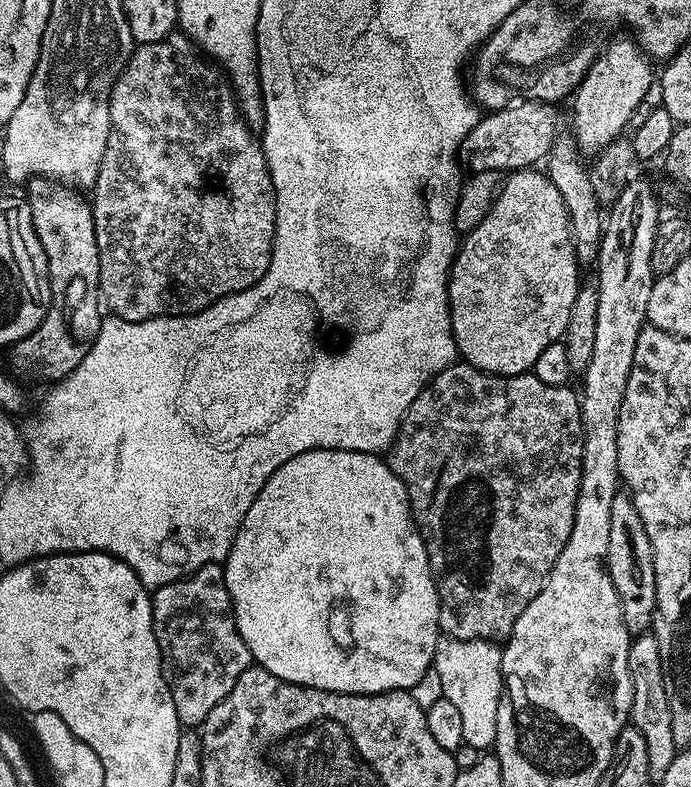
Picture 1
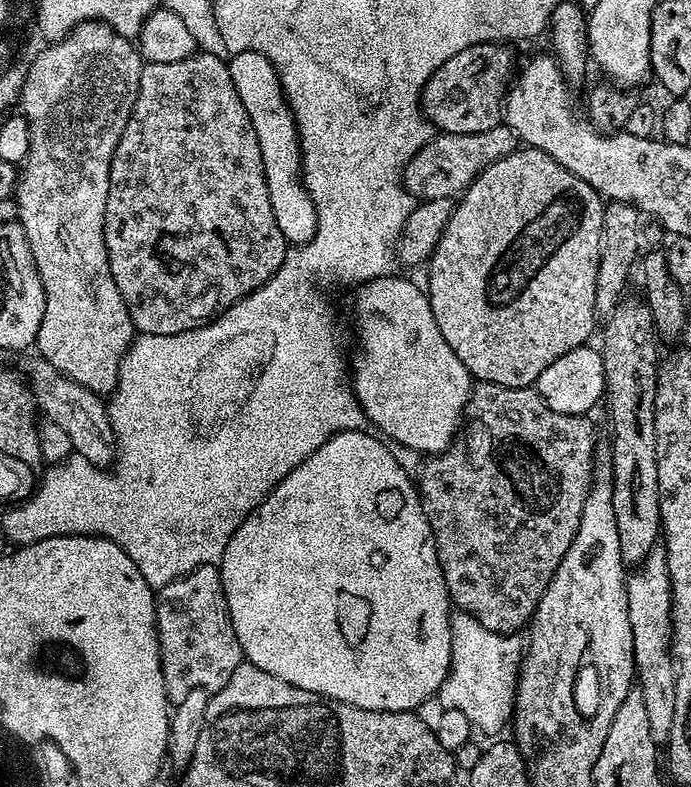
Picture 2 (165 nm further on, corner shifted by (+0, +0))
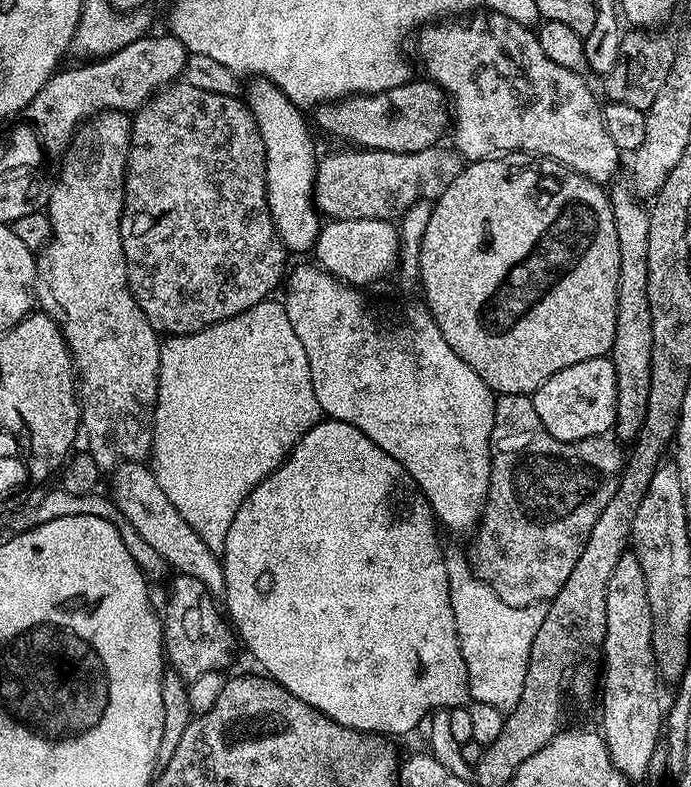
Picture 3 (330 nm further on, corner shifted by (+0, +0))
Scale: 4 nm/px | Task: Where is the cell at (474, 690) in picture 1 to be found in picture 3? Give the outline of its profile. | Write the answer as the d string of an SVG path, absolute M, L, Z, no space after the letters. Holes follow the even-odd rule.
M445 543L444 561L446 562L446 578L450 590L450 606L454 610L454 626L456 637L462 650L462 658L466 662L468 671L468 691L471 699L476 702L489 703L498 711L507 714L522 697L523 682L526 677L527 663L530 662L530 648L538 628L545 621L548 604L531 604L515 608L506 606L502 598L494 594L494 590L486 582L482 582L473 573L465 549L456 544Z

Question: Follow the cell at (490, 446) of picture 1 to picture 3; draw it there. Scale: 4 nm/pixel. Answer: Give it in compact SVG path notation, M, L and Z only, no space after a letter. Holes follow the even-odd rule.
M500 396L497 399L494 430L490 438L492 473L488 483L488 494L484 497L484 513L480 515L480 523L474 532L476 541L473 542L472 549L470 547L467 549L466 555L473 573L479 580L490 585L494 590L494 594L498 598L502 598L502 602L506 602L506 606L521 608L531 604L543 604L553 600L558 592L562 590L563 583L569 578L574 564L578 562L579 555L582 554L583 547L586 546L587 538L590 536L590 530L594 527L594 522L597 521L598 516L605 509L607 502L613 497L615 490L618 488L625 457L622 454L620 456L619 446L621 447L621 445L615 439L612 439L613 441L608 439L612 438L602 435L586 438L585 440L575 440L573 444L565 440L559 440L554 438L554 434L550 434L546 430L546 426L542 426L542 422L532 405L531 396Z

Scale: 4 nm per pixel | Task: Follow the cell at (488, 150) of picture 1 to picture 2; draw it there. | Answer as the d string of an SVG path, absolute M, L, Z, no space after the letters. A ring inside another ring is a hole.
M497 126L490 130L482 130L478 134L443 134L433 135L414 158L404 167L402 183L411 196L417 201L423 202L434 198L446 198L452 200L459 197L494 162L506 158L515 152L518 141L506 126Z

